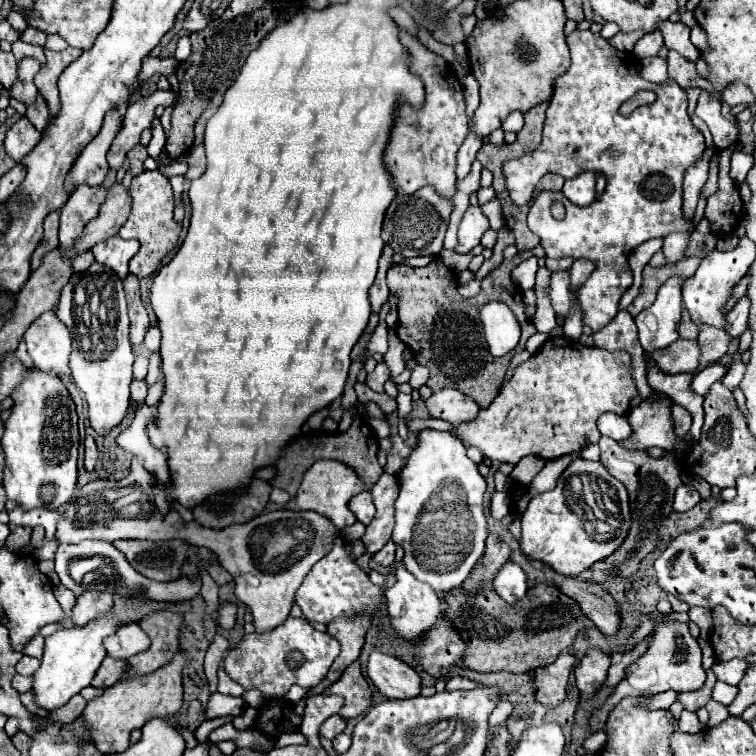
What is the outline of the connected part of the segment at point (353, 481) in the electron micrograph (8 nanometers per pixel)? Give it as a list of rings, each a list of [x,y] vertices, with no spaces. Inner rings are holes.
[[[318,460],[308,470],[308,474],[304,474],[304,482],[300,484],[298,496],[288,502],[288,508],[290,510],[314,510],[318,514],[324,514],[332,520],[334,526],[342,530],[356,522],[356,516],[348,510],[348,500],[352,498],[352,494],[358,494],[358,492],[362,492],[360,478],[356,478],[356,474],[348,470],[348,466],[340,466],[340,462],[332,462],[332,460]]]

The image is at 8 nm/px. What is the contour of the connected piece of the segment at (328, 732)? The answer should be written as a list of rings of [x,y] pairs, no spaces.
[[[334,714],[334,716],[330,716],[330,718],[320,726],[320,734],[326,736],[328,740],[334,740],[334,736],[338,736],[340,732],[344,732],[344,728],[346,728],[346,720],[344,720],[342,716]]]

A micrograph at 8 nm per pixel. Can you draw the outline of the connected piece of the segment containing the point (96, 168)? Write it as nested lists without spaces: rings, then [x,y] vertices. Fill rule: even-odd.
[[[110,110],[106,114],[106,120],[104,120],[100,134],[82,150],[82,154],[74,162],[74,166],[68,174],[68,184],[74,184],[74,186],[102,184],[104,176],[108,174],[106,152],[108,152],[112,140],[116,138],[116,134],[120,132],[120,128],[122,128],[120,116],[116,114],[116,110]]]

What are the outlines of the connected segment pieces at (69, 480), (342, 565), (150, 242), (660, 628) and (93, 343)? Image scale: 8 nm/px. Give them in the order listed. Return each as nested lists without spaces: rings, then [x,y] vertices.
[[[26,368],[22,382],[12,390],[12,412],[4,424],[2,448],[6,456],[4,488],[12,502],[22,508],[60,508],[74,496],[76,486],[76,458],[78,458],[78,416],[70,392],[54,372]]]
[[[338,538],[334,542],[334,548],[316,566],[312,566],[310,574],[304,578],[302,586],[296,592],[296,604],[302,608],[304,618],[320,624],[328,624],[334,618],[340,618],[340,612],[348,618],[360,610],[370,610],[370,614],[374,614],[380,602],[380,586],[374,586],[368,574],[364,574],[356,566],[356,562],[346,554],[346,542],[342,538]]]
[[[158,170],[142,172],[142,174],[134,176],[128,194],[132,198],[132,210],[130,210],[128,220],[120,228],[118,236],[120,238],[134,238],[134,240],[140,242],[138,254],[130,260],[130,274],[134,274],[136,278],[142,280],[142,278],[154,274],[158,270],[162,258],[168,252],[174,250],[174,246],[176,246],[176,242],[180,238],[182,222],[176,222],[174,216],[172,216],[172,210],[174,210],[172,186],[170,186],[168,178],[164,174],[160,174]]]
[[[658,610],[648,614],[650,622],[660,622],[654,624],[654,634],[652,634],[652,642],[648,644],[646,652],[632,662],[626,668],[626,676],[624,680],[614,688],[612,696],[592,714],[588,726],[592,732],[598,732],[604,728],[606,724],[606,716],[614,710],[614,706],[626,698],[626,696],[642,696],[642,694],[660,694],[666,690],[676,690],[676,692],[692,692],[698,690],[704,680],[706,680],[706,672],[702,668],[702,650],[696,642],[696,638],[690,634],[688,624],[682,622],[668,622],[664,620],[666,614],[660,614]]]
[[[94,262],[86,272],[78,272],[62,290],[56,316],[74,338],[70,370],[76,386],[88,402],[88,420],[98,436],[108,436],[128,410],[134,354],[128,338],[128,310],[122,280],[106,266]]]

